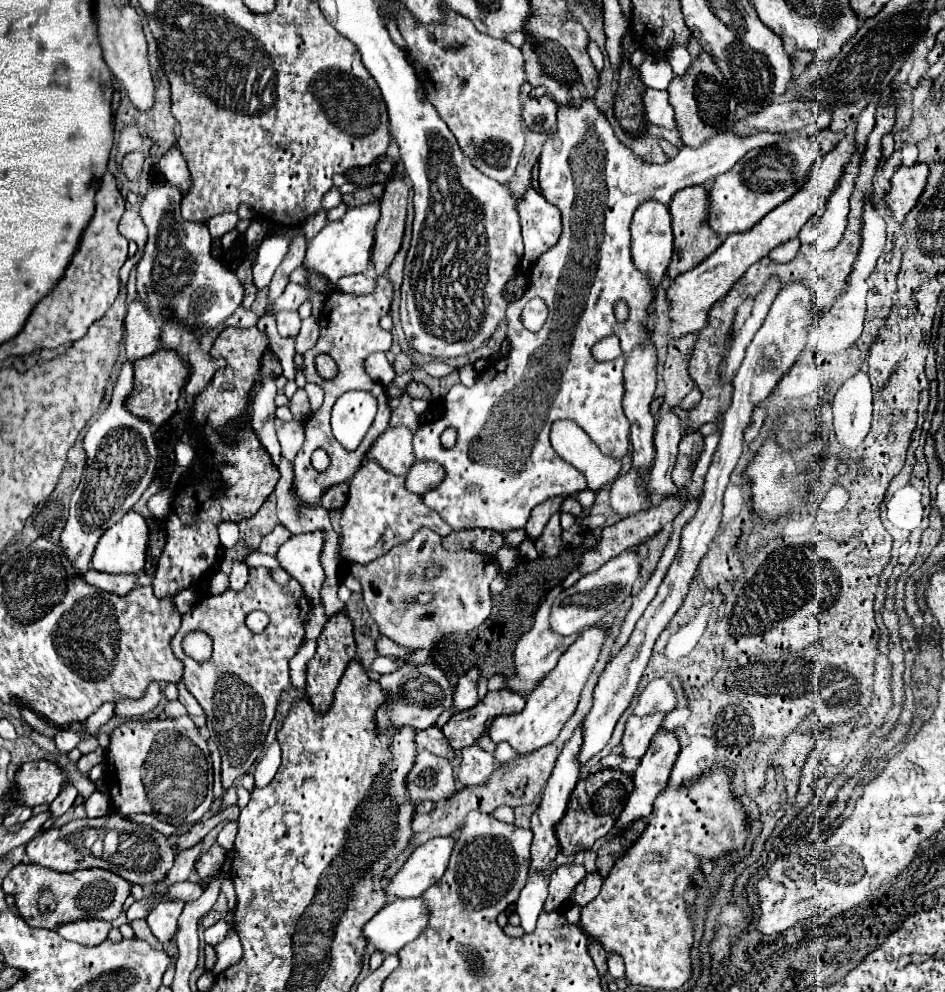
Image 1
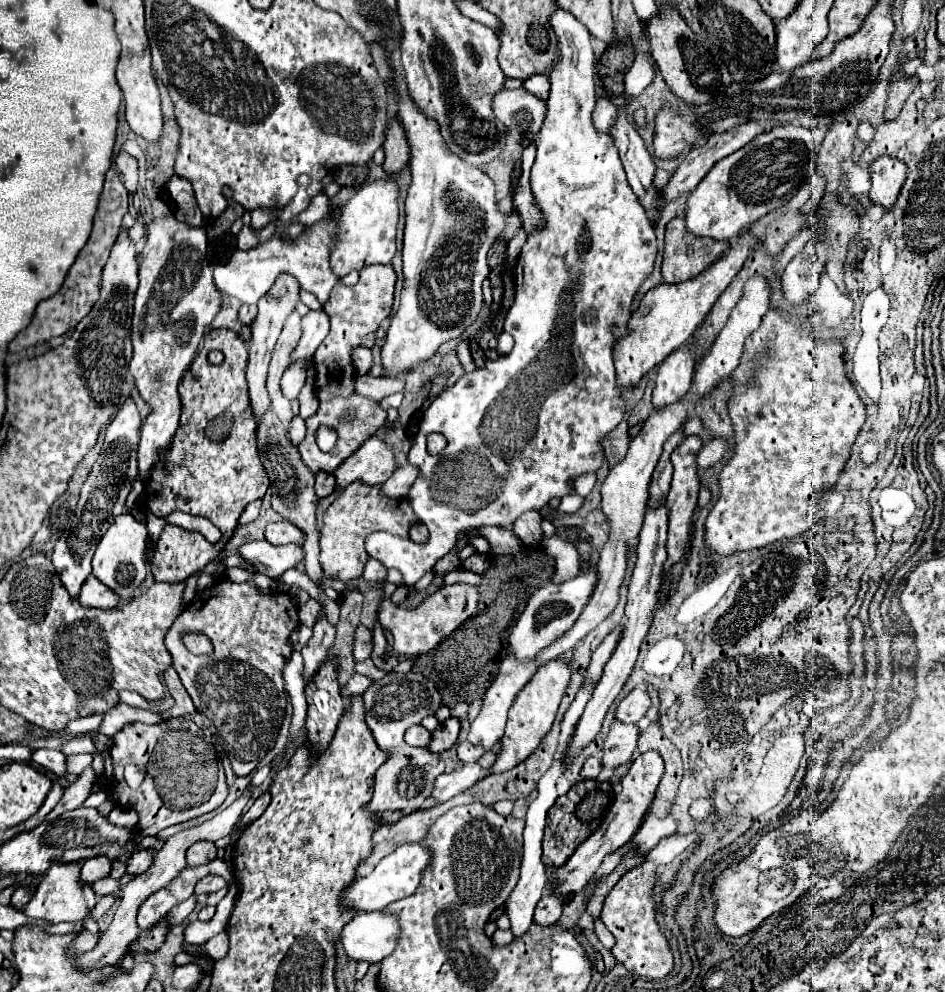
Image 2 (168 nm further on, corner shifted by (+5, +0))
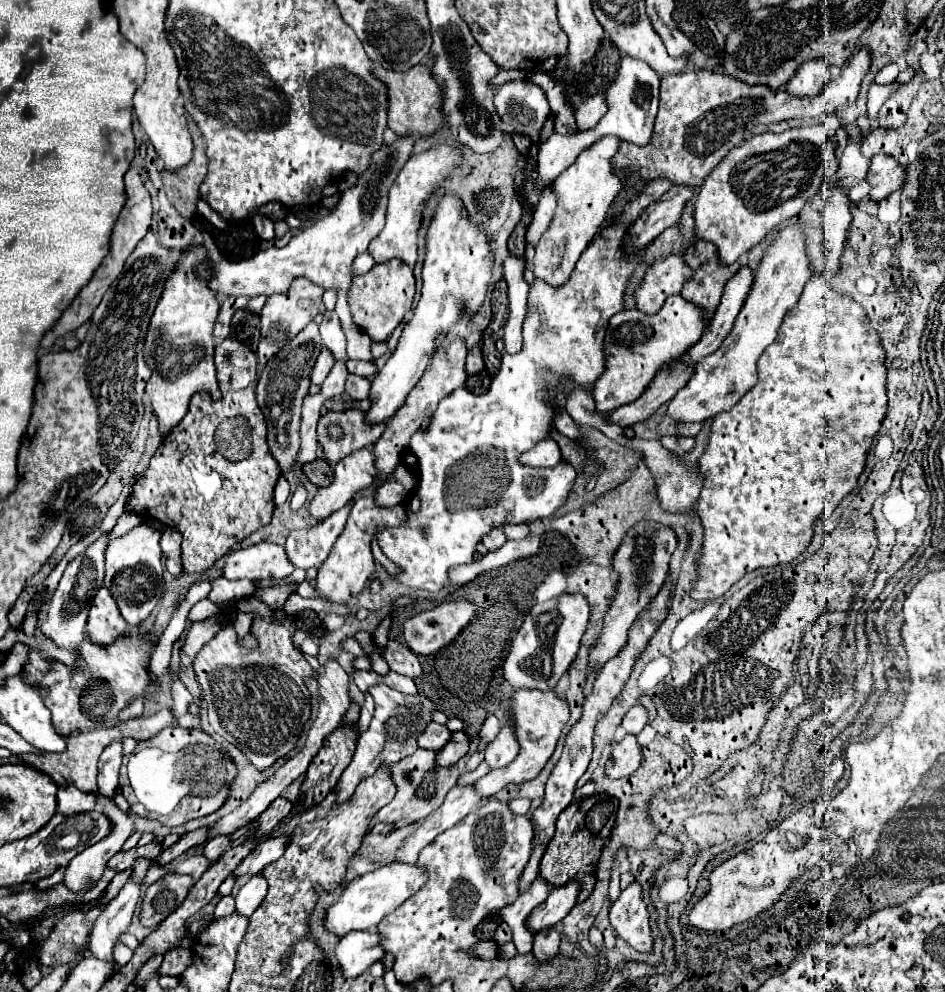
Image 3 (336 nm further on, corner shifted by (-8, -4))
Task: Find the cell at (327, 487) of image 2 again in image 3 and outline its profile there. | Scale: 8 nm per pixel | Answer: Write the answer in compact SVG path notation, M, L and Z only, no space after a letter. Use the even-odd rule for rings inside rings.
M314 460L310 464L304 464L304 474L308 476L310 482L318 484L320 488L332 484L332 478L334 478L334 472L326 460Z

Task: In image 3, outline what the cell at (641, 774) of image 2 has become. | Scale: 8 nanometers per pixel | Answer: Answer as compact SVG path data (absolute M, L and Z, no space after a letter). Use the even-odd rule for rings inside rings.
M570 880L570 884L554 888L548 900L540 904L536 912L532 912L532 930L538 932L540 928L550 928L558 924L574 908L578 892L580 892L580 884L576 880Z

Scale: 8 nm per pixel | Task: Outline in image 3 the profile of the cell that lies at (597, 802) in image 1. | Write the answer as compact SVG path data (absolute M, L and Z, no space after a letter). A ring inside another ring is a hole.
M592 794L578 802L572 802L556 820L556 834L550 840L544 858L540 862L540 876L552 886L562 886L568 880L578 880L582 884L582 892L578 900L586 900L596 884L596 866L602 854L602 848L612 834L616 820L618 800L604 794Z

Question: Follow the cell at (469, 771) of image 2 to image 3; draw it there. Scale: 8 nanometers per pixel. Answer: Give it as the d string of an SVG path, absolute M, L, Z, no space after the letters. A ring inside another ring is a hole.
M456 784L444 798L442 806L426 816L420 824L418 830L402 844L402 848L396 854L398 862L416 862L420 850L430 844L438 834L460 822L468 812L472 812L480 802L480 796L476 794L476 788L470 786L460 786Z

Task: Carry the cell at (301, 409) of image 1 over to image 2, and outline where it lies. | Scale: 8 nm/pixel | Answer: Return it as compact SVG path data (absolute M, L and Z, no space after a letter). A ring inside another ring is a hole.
M303 358L303 360L295 360L283 374L281 378L281 390L283 396L289 400L295 400L299 396L299 390L305 386L305 370L307 366L311 366L311 360Z

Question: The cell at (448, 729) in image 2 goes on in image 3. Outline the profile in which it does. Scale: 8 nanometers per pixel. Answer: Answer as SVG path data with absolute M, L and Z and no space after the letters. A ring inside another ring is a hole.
M452 732L450 742L436 754L436 764L442 764L442 766L456 764L468 752L468 746L470 746L470 740L464 732Z

